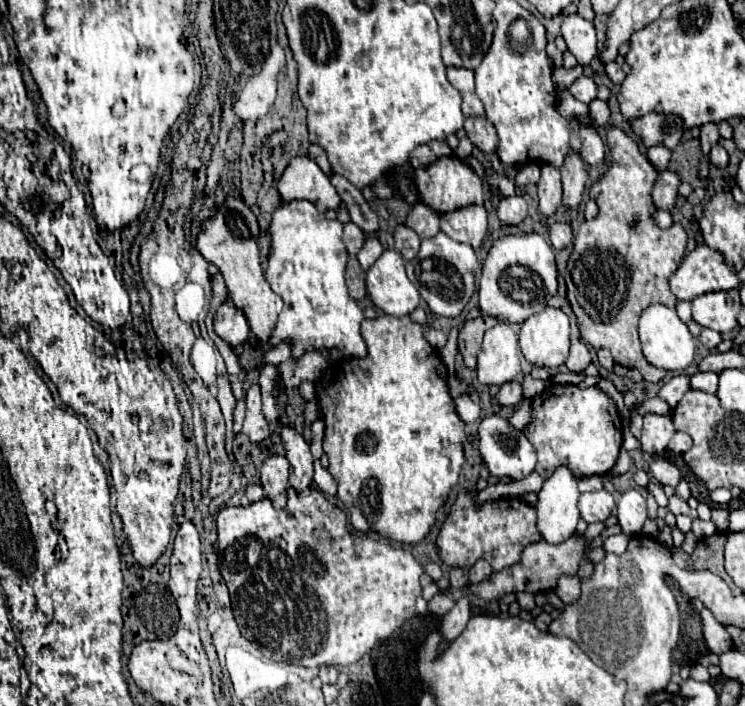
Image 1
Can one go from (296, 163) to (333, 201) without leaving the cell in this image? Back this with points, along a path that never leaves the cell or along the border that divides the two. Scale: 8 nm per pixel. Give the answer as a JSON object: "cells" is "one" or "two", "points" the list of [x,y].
{"cells":"one","points":[[319,176]]}

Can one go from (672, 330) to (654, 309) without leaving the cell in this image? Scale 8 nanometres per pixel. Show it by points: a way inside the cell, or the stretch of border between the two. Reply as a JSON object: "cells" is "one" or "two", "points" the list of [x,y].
{"cells":"one","points":[[661,321]]}

